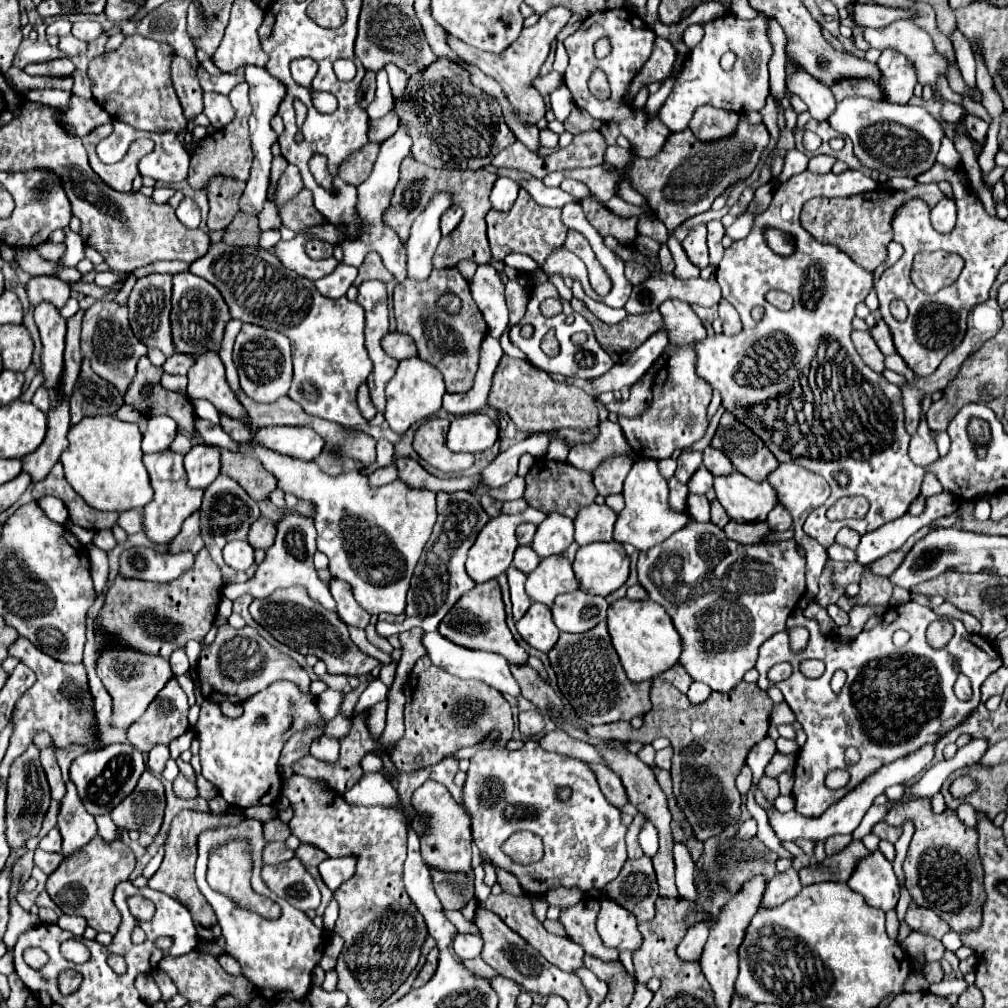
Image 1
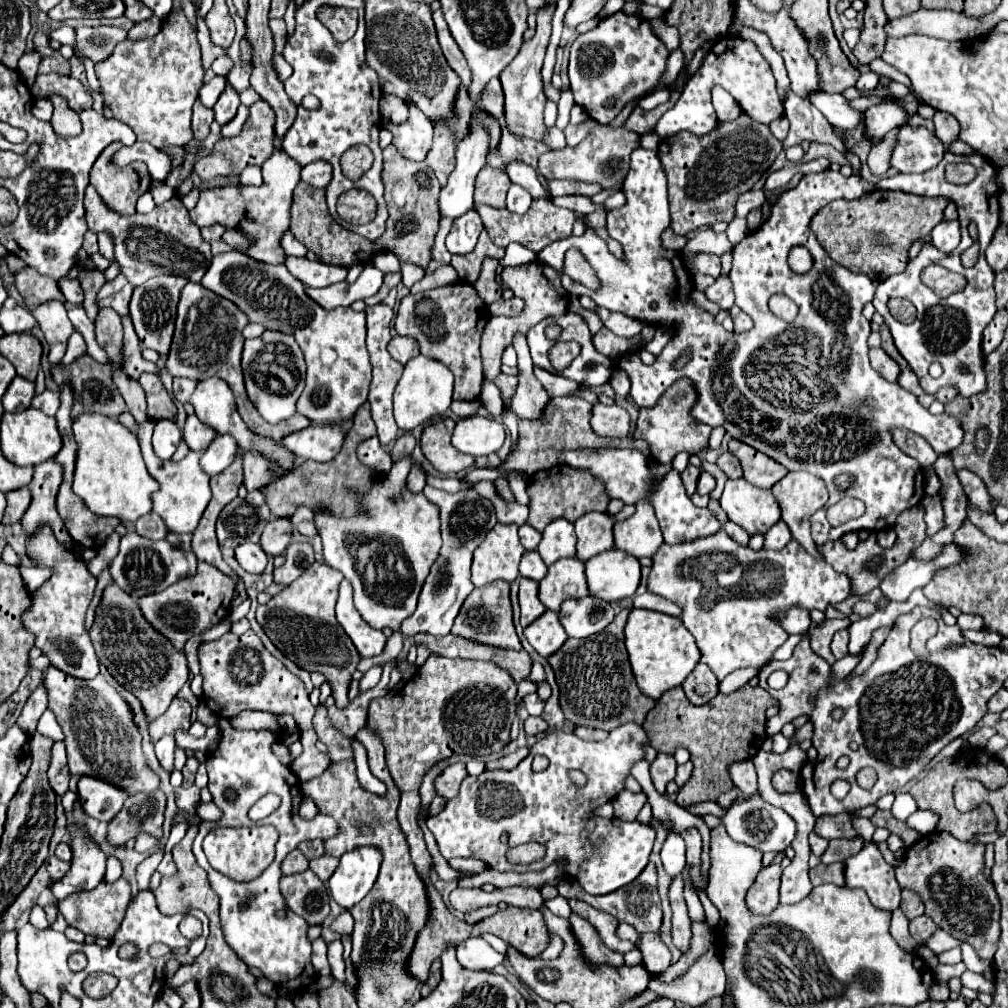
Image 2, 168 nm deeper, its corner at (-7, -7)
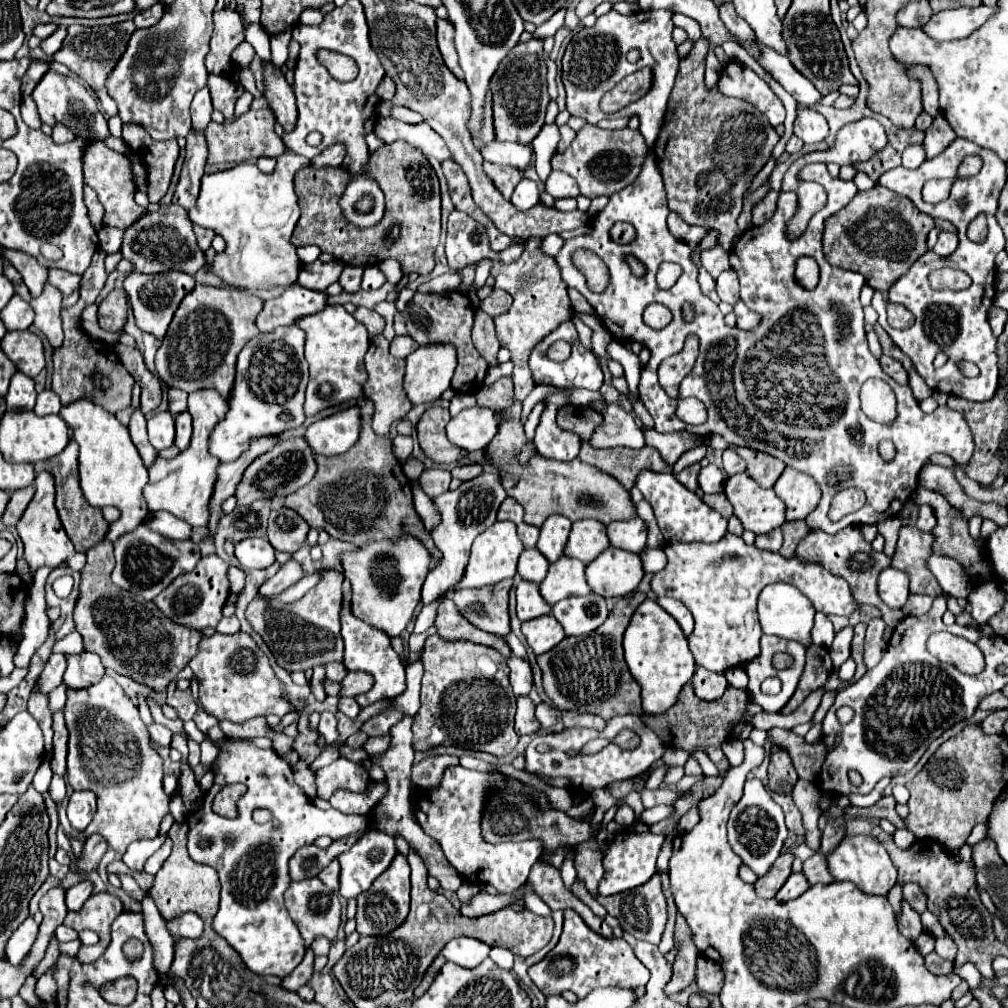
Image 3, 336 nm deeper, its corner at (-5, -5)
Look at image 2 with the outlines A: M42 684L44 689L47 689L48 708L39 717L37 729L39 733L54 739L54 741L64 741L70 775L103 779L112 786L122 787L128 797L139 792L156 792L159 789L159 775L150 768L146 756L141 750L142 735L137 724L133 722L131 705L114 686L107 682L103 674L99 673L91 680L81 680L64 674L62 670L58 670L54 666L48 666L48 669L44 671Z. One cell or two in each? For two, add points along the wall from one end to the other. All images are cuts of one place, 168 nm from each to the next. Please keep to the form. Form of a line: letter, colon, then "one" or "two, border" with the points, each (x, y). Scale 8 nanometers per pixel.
A: two, border (48, 706), (60, 726), (64, 740)

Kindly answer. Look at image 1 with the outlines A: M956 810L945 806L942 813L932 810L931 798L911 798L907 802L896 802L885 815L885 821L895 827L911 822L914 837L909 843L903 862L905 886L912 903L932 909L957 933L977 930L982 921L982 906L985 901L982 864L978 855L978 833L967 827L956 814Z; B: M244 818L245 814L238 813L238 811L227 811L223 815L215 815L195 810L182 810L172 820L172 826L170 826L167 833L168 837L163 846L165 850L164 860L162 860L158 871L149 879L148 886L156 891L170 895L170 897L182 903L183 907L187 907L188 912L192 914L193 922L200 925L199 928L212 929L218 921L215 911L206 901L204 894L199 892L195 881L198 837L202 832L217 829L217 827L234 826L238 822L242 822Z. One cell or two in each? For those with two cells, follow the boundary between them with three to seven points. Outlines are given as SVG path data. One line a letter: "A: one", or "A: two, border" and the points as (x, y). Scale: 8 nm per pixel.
A: one
B: one

